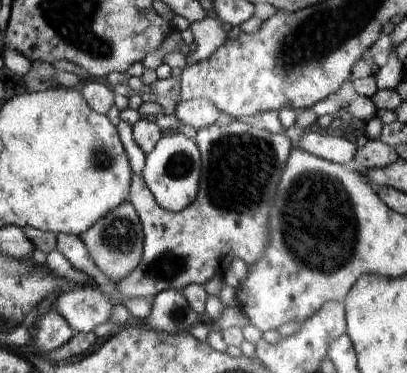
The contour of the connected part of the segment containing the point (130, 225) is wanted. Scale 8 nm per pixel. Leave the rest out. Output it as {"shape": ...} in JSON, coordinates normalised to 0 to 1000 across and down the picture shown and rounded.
{"shape":[[[317,536],[238,587],[219,617],[204,619],[194,633],[236,716],[275,753],[300,748],[344,705],[354,651],[351,609]]]}

